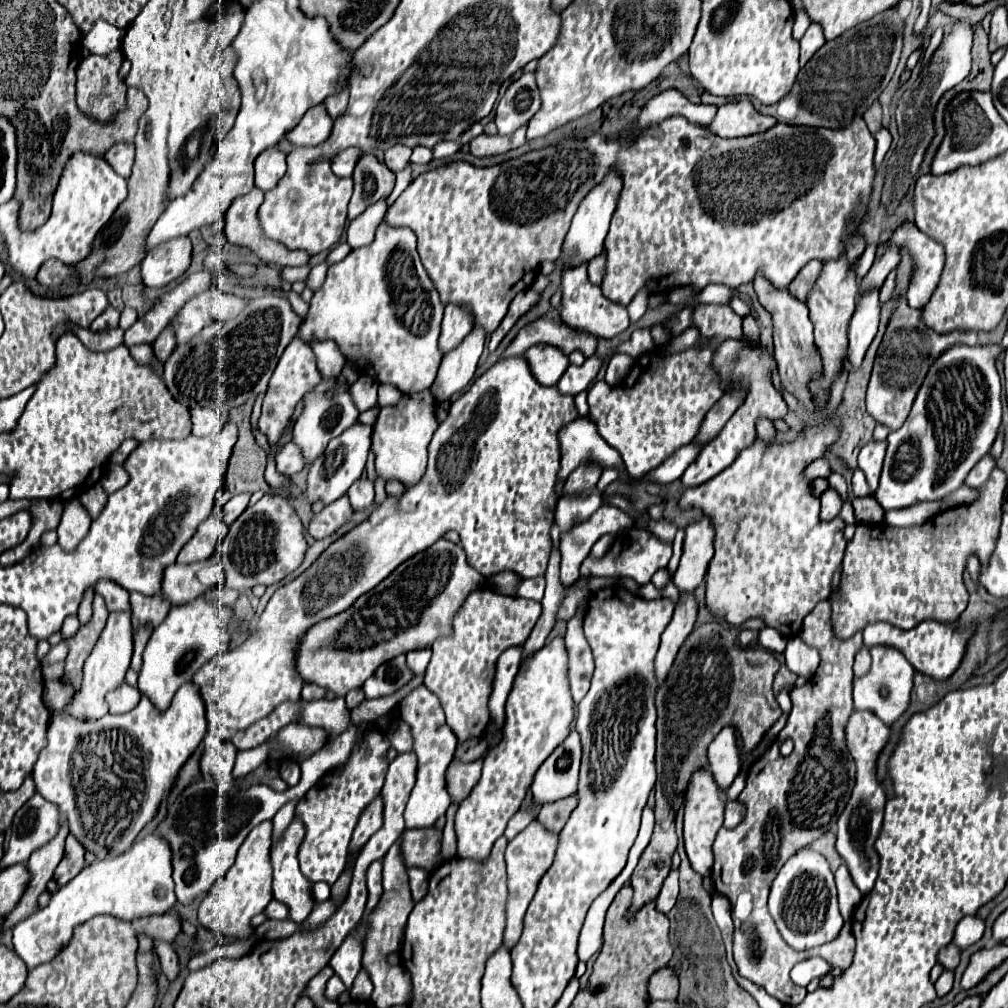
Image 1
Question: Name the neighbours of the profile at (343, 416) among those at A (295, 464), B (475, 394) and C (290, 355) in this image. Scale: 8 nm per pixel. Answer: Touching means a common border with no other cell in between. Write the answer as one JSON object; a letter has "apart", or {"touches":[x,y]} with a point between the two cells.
{"A":{"touches":[300,451]},"B":"apart","C":{"touches":[311,389]}}

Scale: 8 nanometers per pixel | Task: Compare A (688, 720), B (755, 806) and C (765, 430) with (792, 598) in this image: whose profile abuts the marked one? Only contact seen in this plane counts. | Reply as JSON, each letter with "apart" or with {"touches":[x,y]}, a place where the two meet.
{"A":{"touches":[749,619]},"B":{"touches":[809,613]},"C":{"touches":[764,441]}}

